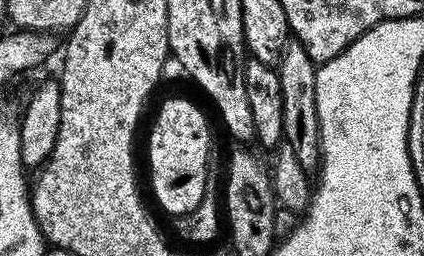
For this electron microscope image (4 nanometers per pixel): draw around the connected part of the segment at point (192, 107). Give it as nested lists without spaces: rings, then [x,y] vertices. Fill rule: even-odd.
[[[170,98],[158,110],[154,118],[154,127],[150,130],[150,186],[154,189],[154,198],[170,213],[170,216],[187,214],[200,204],[208,188],[206,173],[210,170],[210,126],[206,123],[206,114],[194,102],[186,98]]]

